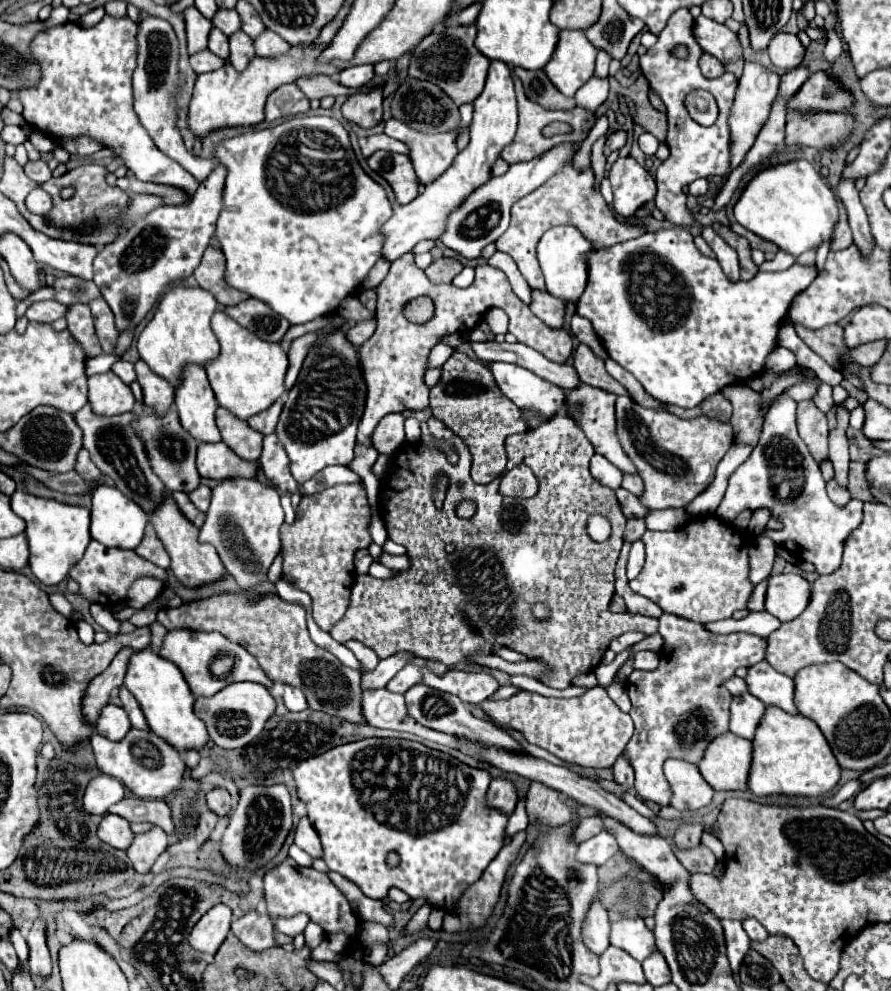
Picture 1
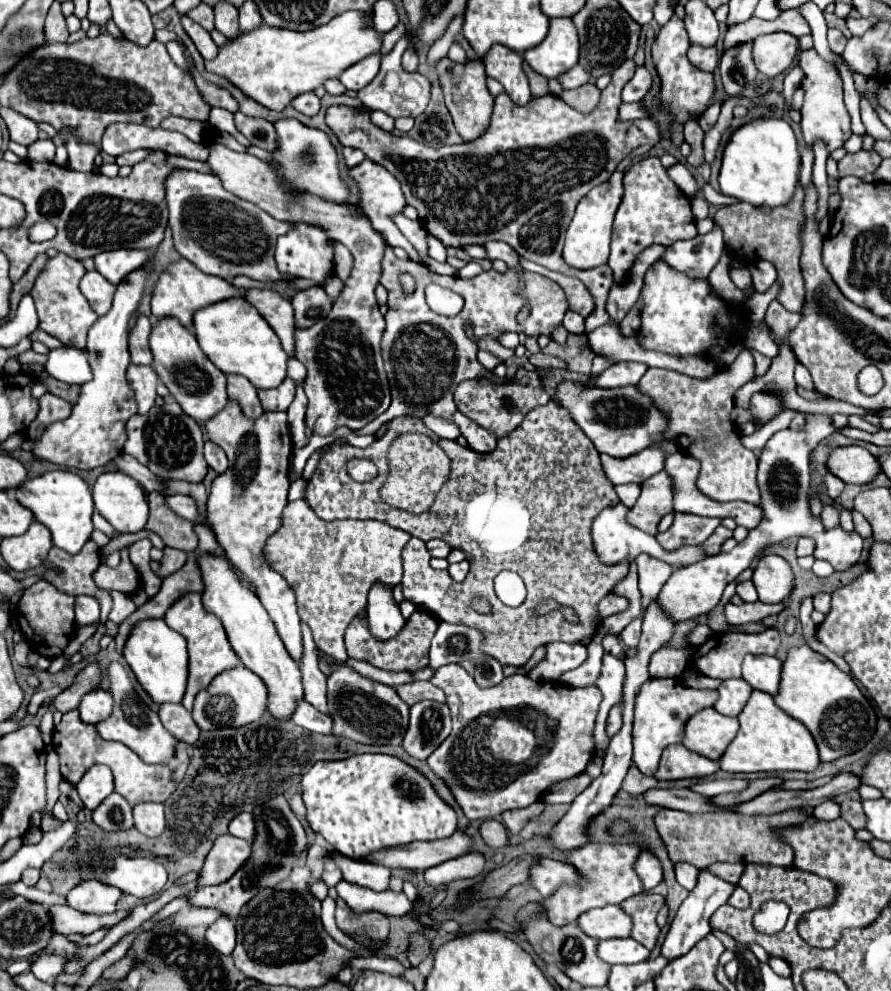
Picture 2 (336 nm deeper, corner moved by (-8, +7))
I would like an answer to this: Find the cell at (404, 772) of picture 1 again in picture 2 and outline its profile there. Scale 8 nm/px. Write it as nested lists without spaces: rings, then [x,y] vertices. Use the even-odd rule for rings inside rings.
[[[355,754],[345,760],[321,760],[301,780],[303,802],[309,826],[319,832],[337,852],[365,860],[371,852],[392,846],[410,844],[413,840],[447,838],[457,828],[455,810],[435,792],[425,774],[389,754]]]

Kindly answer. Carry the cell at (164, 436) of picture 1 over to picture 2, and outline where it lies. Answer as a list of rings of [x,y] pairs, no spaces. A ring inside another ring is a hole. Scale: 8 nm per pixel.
[[[165,402],[163,406],[153,406],[145,416],[135,414],[127,420],[127,442],[123,452],[137,458],[159,478],[175,478],[187,482],[203,482],[207,474],[207,462],[203,458],[205,436],[201,426],[187,416],[177,402]]]

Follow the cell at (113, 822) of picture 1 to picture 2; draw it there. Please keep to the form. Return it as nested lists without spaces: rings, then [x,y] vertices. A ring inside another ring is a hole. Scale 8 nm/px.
[[[115,792],[93,810],[93,822],[109,832],[129,830],[133,828],[133,808],[123,796]]]

